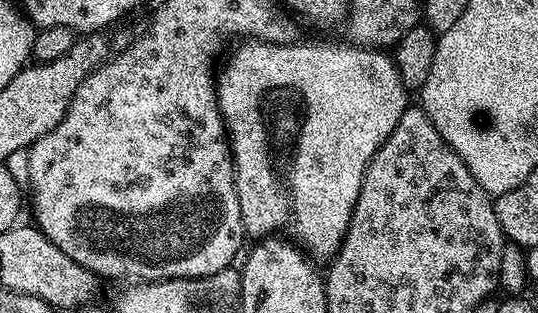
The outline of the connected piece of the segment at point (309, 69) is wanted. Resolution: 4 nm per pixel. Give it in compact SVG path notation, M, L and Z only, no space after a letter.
M244 41L233 46L236 48L233 49L232 56L225 61L224 72L221 75L219 72L216 85L216 100L220 102L220 112L224 118L224 125L228 128L228 138L232 145L232 160L236 162L236 192L238 193L238 205L242 209L245 236L252 238L253 235L253 240L259 241L265 237L283 233L291 242L303 248L309 256L315 257L317 260L324 259L323 261L331 260L332 256L340 250L342 241L348 232L350 217L354 213L354 205L358 201L358 193L362 189L362 177L366 173L374 153L384 144L386 137L390 137L390 133L394 133L394 125L398 125L398 121L402 121L402 113L410 105L410 99L408 99L410 88L400 76L395 58L387 50L344 43Z

